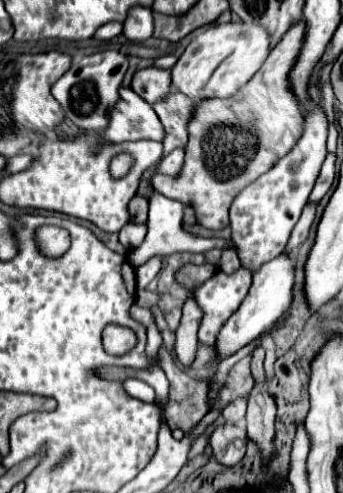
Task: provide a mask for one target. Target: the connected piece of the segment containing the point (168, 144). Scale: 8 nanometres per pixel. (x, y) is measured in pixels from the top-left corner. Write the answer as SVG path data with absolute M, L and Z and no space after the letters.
M171 91L167 97L163 97L161 101L157 101L157 103L153 105L155 113L159 115L159 119L161 119L163 127L165 127L165 131L167 131L165 141L163 141L163 155L161 155L161 159L163 159L165 155L169 155L169 151L173 151L173 149L177 149L177 147L186 146L188 138L184 138L184 133L187 133L187 123L189 123L189 119L191 119L193 107L195 107L195 101L189 99L187 95L183 95L181 91Z

